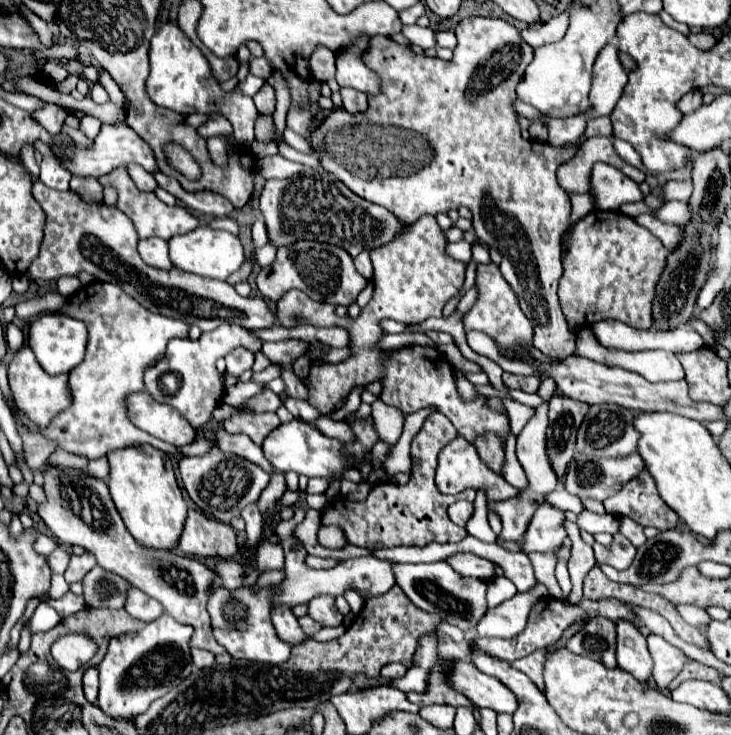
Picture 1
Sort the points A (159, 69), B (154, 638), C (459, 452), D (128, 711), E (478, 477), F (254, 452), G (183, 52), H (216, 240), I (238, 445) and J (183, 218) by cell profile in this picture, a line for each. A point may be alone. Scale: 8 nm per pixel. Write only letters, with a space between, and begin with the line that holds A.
A G
B D
C E
F I
H
J

